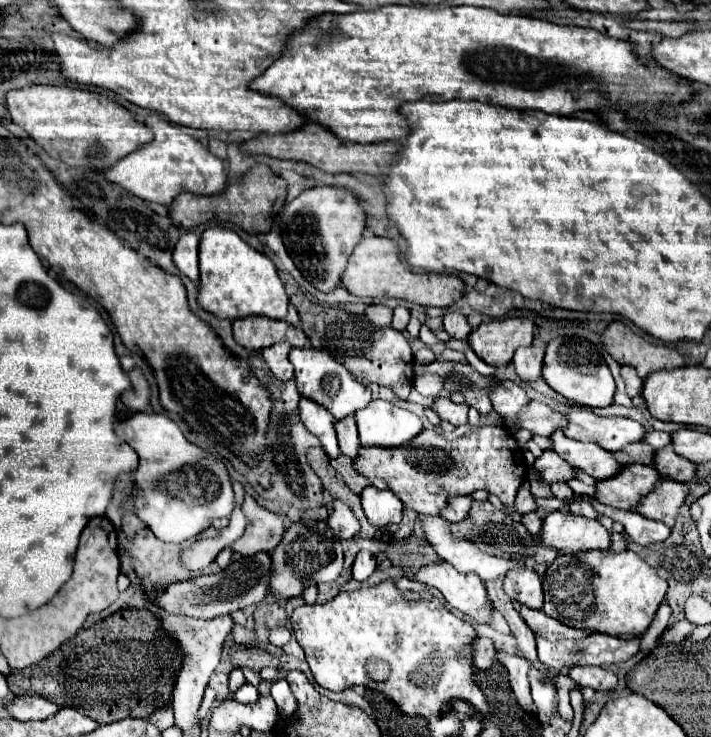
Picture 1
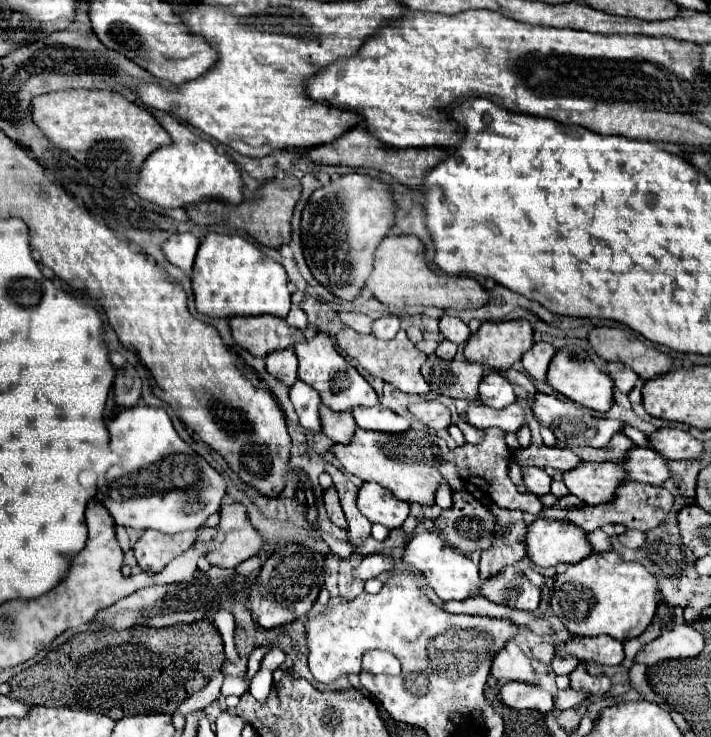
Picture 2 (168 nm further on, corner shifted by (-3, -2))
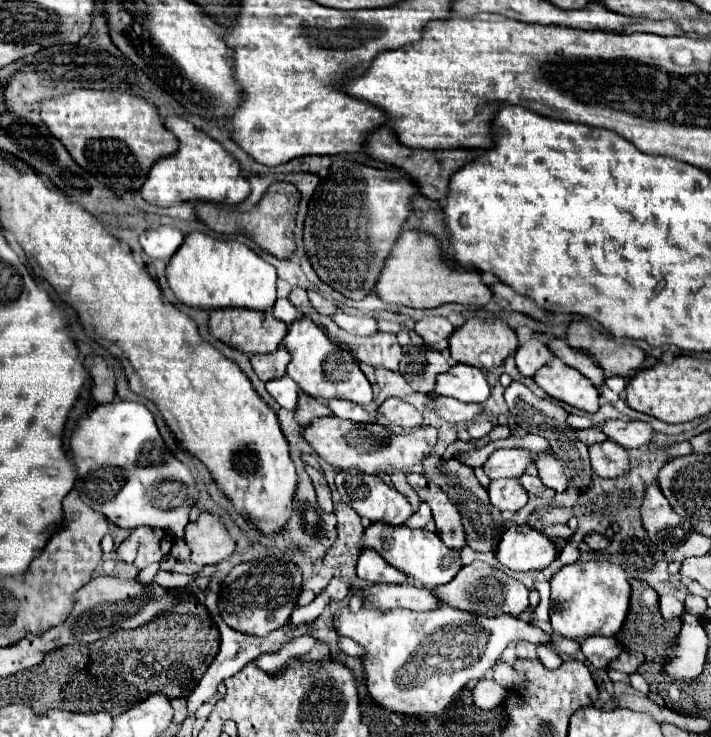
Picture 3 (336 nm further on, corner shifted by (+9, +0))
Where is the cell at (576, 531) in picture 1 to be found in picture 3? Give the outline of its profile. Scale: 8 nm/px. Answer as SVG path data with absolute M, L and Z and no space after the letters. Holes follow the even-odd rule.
M510 525L496 547L496 561L512 571L544 569L556 555L552 539L530 525Z

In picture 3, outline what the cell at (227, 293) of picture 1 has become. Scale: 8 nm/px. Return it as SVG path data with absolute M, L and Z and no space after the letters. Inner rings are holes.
M192 231L176 257L166 265L166 277L174 295L198 309L246 307L256 311L272 309L276 301L276 269L238 241L218 241L200 231Z

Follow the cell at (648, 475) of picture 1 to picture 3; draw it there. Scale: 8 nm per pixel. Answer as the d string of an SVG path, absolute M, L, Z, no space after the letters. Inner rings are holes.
M536 453L536 469L540 481L554 489L554 491L566 491L568 487L568 477L564 475L564 467L552 453Z

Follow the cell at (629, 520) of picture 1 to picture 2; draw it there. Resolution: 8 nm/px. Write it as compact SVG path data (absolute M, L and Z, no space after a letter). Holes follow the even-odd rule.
M626 529L622 535L618 535L618 539L620 539L620 543L622 543L624 547L636 549L636 547L640 547L640 545L644 543L646 533L644 533L644 531L636 531L636 529Z

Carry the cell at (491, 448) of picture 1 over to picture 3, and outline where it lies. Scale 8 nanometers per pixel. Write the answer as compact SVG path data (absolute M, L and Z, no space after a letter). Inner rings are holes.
M332 415L332 417L320 417L320 419L312 421L312 425L308 425L304 429L304 439L334 469L358 467L364 473L378 475L378 473L388 473L390 467L396 467L400 471L410 471L418 463L422 463L422 459L428 455L428 451L436 443L436 429L418 427L418 429L402 433L402 435L392 435L382 425L344 421L344 419Z

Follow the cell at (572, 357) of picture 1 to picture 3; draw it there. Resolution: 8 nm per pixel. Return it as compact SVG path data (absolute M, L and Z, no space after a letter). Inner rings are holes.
M554 357L548 365L536 371L534 381L540 389L544 389L552 399L568 403L576 409L594 413L598 411L598 389L586 379L580 371L564 365Z

